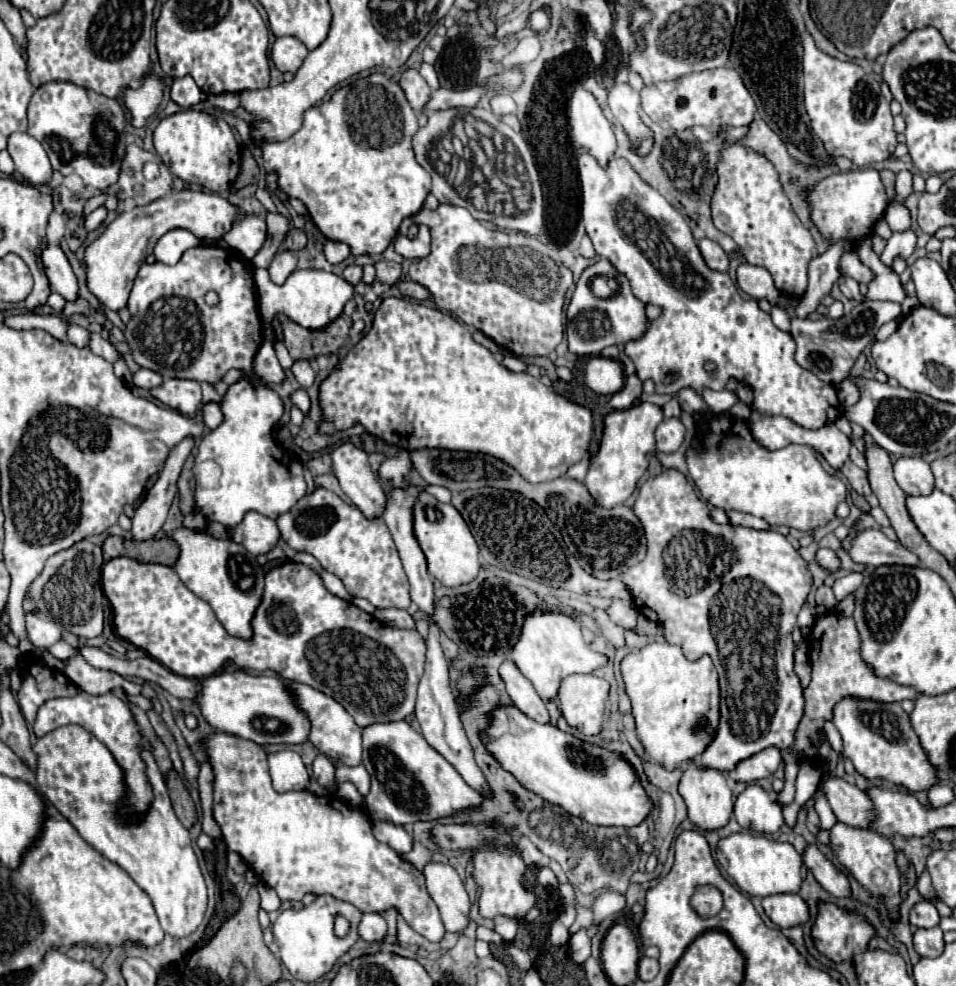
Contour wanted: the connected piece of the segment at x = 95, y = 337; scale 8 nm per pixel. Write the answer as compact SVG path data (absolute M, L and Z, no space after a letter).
M93 332L93 334L89 336L89 344L87 344L87 346L91 348L91 352L95 352L95 354L101 356L101 358L105 358L107 362L115 362L117 358L121 358L119 352L111 346L111 342L105 340L105 338L101 338L101 334L97 334L97 332Z

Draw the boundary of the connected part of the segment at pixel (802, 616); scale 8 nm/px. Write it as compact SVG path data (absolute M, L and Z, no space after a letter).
M805 604L803 610L799 612L799 628L805 628L805 626L813 624L815 618L817 618L817 616L815 616L815 608L809 606L809 604Z

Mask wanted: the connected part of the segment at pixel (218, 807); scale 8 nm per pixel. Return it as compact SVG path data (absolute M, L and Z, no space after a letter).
M225 732L213 734L207 740L207 754L215 770L213 814L221 826L227 848L235 850L259 876L261 882L277 890L283 902L299 902L305 894L331 894L357 906L361 912L385 912L389 908L395 908L415 932L431 942L441 942L445 928L435 904L431 914L431 896L425 888L425 876L411 862L405 862L393 848L381 844L373 836L371 820L361 808L355 812L333 794L315 796L307 790L277 794L271 786L265 750L251 740L243 740Z

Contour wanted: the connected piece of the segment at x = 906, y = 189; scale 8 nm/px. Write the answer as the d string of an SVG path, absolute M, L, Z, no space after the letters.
M903 170L903 172L899 172L897 174L897 186L895 186L895 190L897 190L897 200L907 200L907 196L913 192L911 190L911 172L907 172L907 170Z

